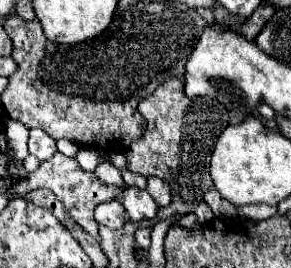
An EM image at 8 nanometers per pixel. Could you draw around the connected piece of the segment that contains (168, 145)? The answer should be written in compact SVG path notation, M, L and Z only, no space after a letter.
M167 79L137 105L139 113L147 119L143 137L129 145L125 151L127 169L145 177L157 175L171 185L171 207L175 213L193 213L203 201L205 191L213 187L209 177L209 157L219 133L229 125L227 109L211 97L189 99L183 93L183 79Z

